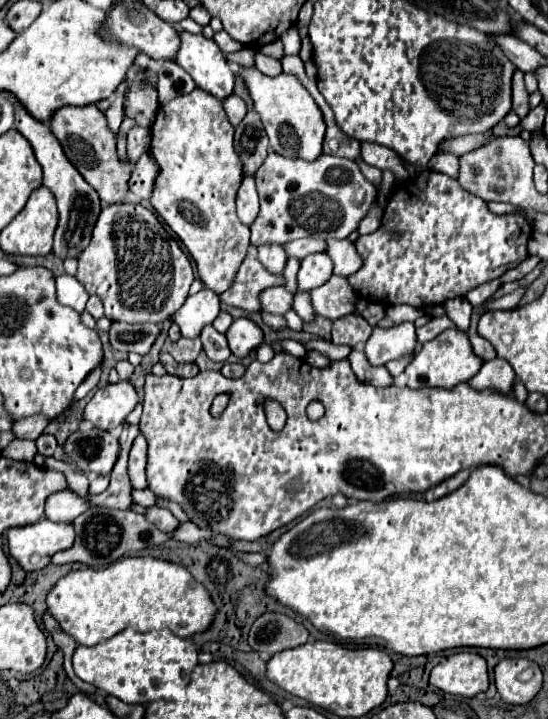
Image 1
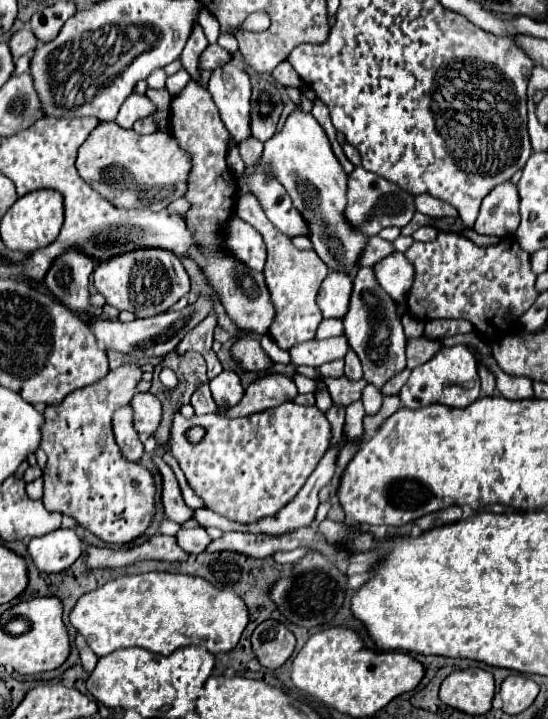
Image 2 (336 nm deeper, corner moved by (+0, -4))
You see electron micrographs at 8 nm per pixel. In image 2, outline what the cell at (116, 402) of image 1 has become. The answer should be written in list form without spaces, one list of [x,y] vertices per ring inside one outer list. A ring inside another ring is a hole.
[[[139,393],[135,399],[131,399],[131,407],[135,411],[135,429],[145,441],[161,423],[161,401],[151,393]]]

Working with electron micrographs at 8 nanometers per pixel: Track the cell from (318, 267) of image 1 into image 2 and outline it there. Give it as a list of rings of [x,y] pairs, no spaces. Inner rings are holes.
[[[329,273],[319,289],[319,307],[325,319],[343,319],[349,311],[349,297],[351,297],[353,283],[343,273]]]

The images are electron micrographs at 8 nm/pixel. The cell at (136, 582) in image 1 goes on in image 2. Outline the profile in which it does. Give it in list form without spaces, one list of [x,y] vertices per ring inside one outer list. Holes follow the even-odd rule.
[[[139,573],[119,577],[83,595],[69,619],[99,657],[123,647],[141,647],[151,653],[171,655],[175,649],[187,645],[201,645],[217,655],[235,649],[249,623],[249,613],[235,591],[217,589],[203,577]]]

